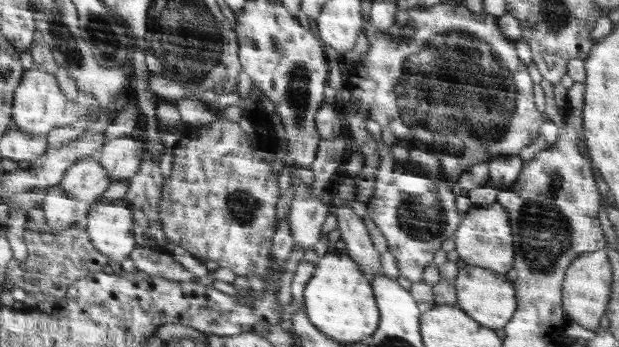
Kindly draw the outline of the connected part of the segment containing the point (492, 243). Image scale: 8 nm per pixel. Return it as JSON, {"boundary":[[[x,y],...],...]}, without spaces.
{"boundary":[[[496,202],[492,205],[476,206],[470,209],[472,211],[466,213],[463,224],[460,225],[453,237],[460,263],[477,265],[496,273],[507,274],[514,263],[514,244],[510,225],[508,225],[508,215],[506,215],[504,207]]]}

